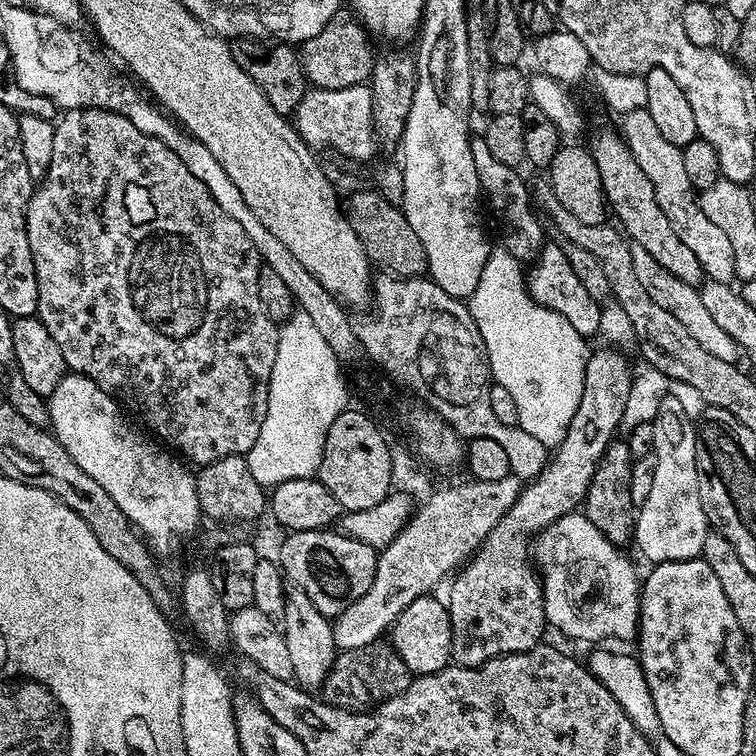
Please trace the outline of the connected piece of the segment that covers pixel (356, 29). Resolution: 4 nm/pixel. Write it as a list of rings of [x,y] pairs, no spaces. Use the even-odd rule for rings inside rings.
[[[341,6],[339,10],[322,26],[314,38],[299,45],[300,64],[304,67],[307,83],[313,88],[329,88],[342,90],[346,86],[368,84],[372,78],[372,70],[377,57],[372,56],[370,33],[351,7]]]

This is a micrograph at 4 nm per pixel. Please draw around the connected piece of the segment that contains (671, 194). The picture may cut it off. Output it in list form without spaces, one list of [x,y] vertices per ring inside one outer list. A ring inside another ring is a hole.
[[[647,110],[623,113],[624,141],[630,146],[634,158],[638,158],[638,166],[646,173],[646,178],[654,182],[654,195],[658,198],[658,206],[662,206],[662,214],[670,218],[670,226],[674,226],[674,234],[682,238],[682,242],[698,258],[705,277],[714,282],[732,284],[736,280],[734,270],[734,246],[726,238],[726,233],[719,226],[714,226],[706,214],[702,214],[702,206],[698,199],[697,189],[693,188],[686,165],[682,160],[682,149],[674,146],[658,131],[654,118],[650,118]]]

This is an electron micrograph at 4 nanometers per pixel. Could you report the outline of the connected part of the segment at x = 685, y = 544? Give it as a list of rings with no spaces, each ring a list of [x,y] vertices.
[[[665,396],[658,406],[658,414],[651,420],[654,426],[654,459],[651,461],[654,483],[650,486],[646,502],[639,504],[636,514],[634,544],[640,547],[641,554],[652,566],[662,562],[701,559],[710,531],[710,512],[702,491],[702,471],[696,461],[698,428],[685,405],[683,408],[674,396]]]

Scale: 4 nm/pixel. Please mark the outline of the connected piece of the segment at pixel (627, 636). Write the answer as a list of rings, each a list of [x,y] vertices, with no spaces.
[[[577,510],[568,512],[564,516],[559,516],[550,526],[546,526],[540,535],[534,540],[534,564],[538,569],[540,582],[544,586],[544,619],[549,625],[552,624],[564,636],[569,636],[572,640],[632,640],[635,641],[638,636],[640,626],[640,590],[642,587],[641,577],[636,577],[636,568],[632,565],[630,557],[624,553],[617,545],[610,542],[610,538],[606,534],[602,534],[602,530],[598,530],[598,526],[594,526],[594,522],[590,522],[590,518],[586,518],[583,511]]]

